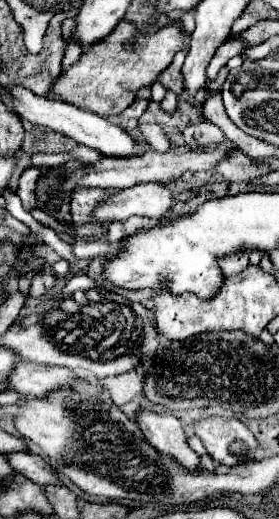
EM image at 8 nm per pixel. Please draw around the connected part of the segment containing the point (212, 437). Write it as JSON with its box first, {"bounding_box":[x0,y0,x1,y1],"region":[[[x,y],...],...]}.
{"bounding_box":[194,419,258,467],"region":[[[202,419],[194,425],[194,433],[204,441],[204,447],[214,457],[214,461],[226,467],[232,467],[258,451],[256,437],[238,419]]]}

